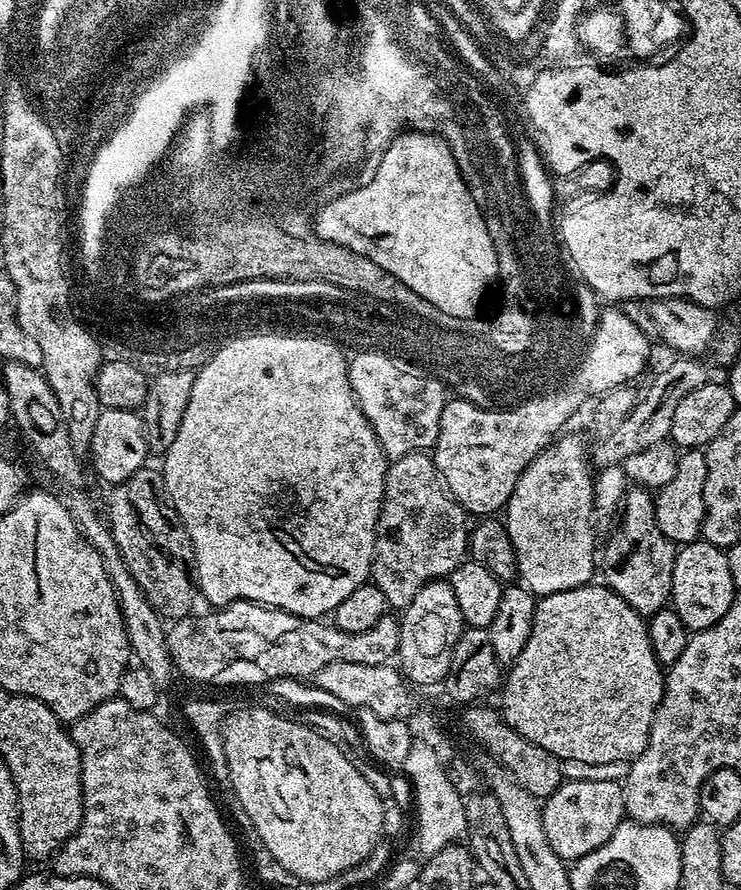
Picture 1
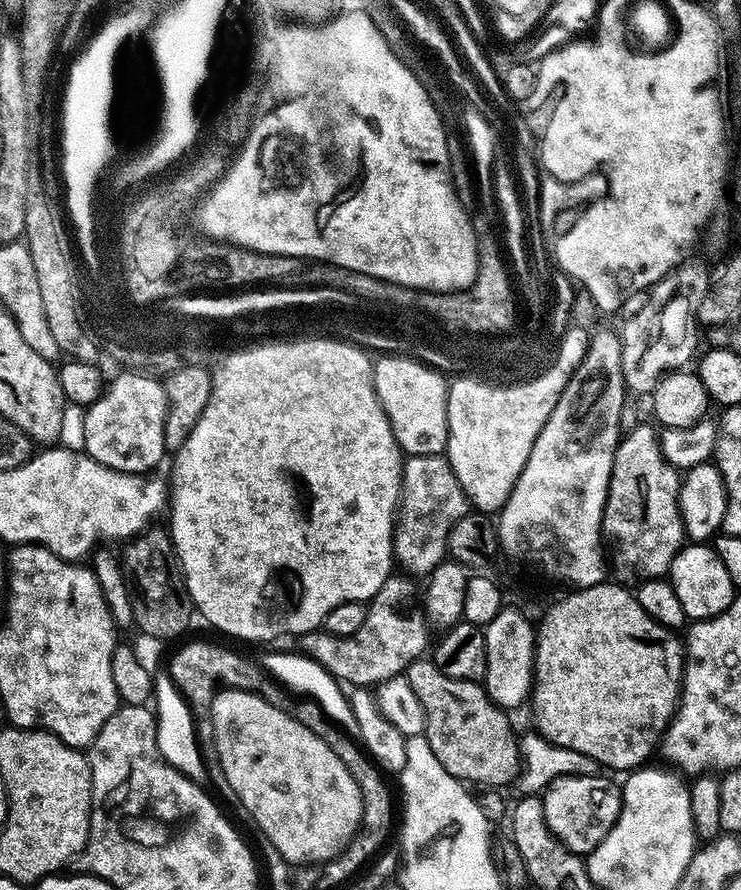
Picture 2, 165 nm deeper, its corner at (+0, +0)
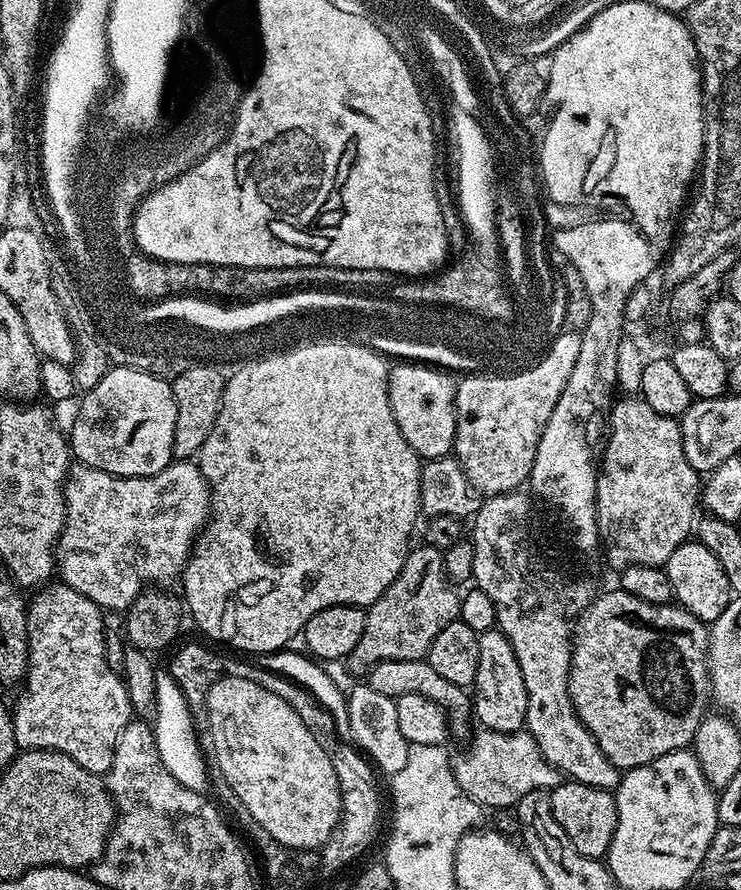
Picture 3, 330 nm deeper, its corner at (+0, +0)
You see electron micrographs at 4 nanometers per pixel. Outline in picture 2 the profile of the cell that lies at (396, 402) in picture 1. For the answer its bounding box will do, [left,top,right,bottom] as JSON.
[372,354,448,457]

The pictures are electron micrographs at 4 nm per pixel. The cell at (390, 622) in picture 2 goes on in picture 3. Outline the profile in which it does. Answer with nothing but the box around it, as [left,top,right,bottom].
[346,543,461,673]

